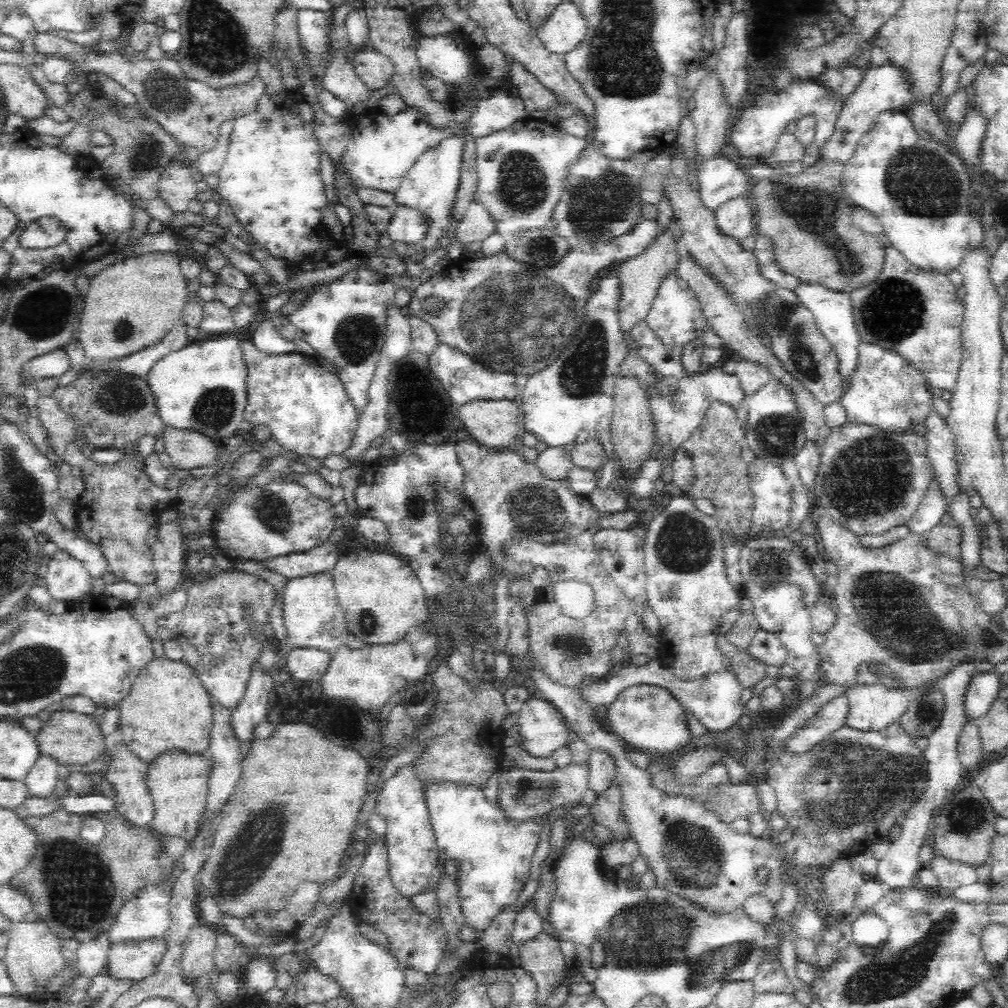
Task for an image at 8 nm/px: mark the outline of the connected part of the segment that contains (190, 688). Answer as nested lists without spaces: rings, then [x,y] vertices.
[[[165,656],[152,660],[140,670],[131,692],[117,708],[120,710],[118,738],[144,765],[152,765],[169,753],[207,755],[212,730],[210,696],[183,661],[172,662]]]

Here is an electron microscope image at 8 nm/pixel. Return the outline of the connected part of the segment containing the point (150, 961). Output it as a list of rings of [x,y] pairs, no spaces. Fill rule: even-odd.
[[[164,940],[110,945],[104,972],[113,980],[129,982],[133,987],[156,973],[165,952]]]

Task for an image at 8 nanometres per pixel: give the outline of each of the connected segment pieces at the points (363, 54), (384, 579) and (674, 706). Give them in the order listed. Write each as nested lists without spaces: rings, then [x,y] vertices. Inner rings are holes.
[[[373,50],[354,51],[352,59],[356,73],[370,90],[388,84],[392,76],[392,63],[386,55]]]
[[[347,553],[336,561],[330,572],[333,576],[339,606],[345,612],[348,630],[364,643],[385,645],[398,642],[412,628],[419,628],[424,621],[430,619],[424,606],[423,591],[415,572],[397,555],[387,553],[374,556],[374,554],[366,553]]]
[[[637,685],[624,690],[613,704],[608,706],[607,718],[613,733],[633,750],[644,753],[670,753],[684,751],[691,742],[683,704],[663,687]]]

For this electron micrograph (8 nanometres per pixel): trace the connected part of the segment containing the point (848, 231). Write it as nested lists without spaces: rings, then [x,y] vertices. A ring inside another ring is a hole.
[[[818,159],[812,166],[804,167],[804,170],[797,174],[784,173],[781,176],[778,176],[776,180],[770,180],[770,178],[754,180],[754,184],[752,184],[752,188],[750,188],[750,200],[752,200],[752,204],[754,204],[754,224],[756,224],[756,234],[760,236],[760,239],[770,241],[772,255],[774,255],[773,260],[776,260],[776,265],[780,268],[780,271],[784,272],[784,274],[792,275],[794,278],[798,279],[801,284],[819,285],[829,290],[850,294],[858,288],[868,286],[868,284],[874,282],[880,276],[885,259],[885,248],[881,245],[876,236],[864,233],[858,229],[858,226],[854,225],[851,215],[855,206],[844,196],[844,187],[841,183],[842,177],[843,164],[835,164],[835,162],[826,162],[825,160]]]

